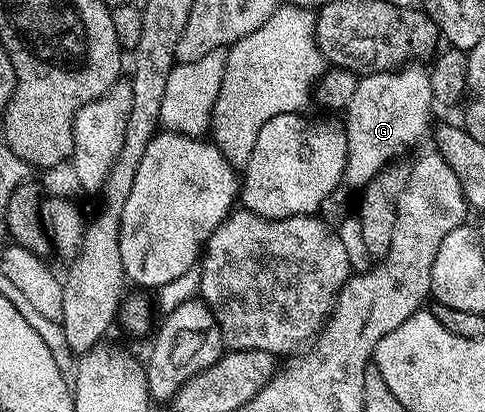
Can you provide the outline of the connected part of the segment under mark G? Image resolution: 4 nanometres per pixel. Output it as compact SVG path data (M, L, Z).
M411 62L392 72L367 72L359 79L356 94L344 110L348 142L345 187L361 190L405 148L410 148L430 128L430 111L436 108L429 71Z

